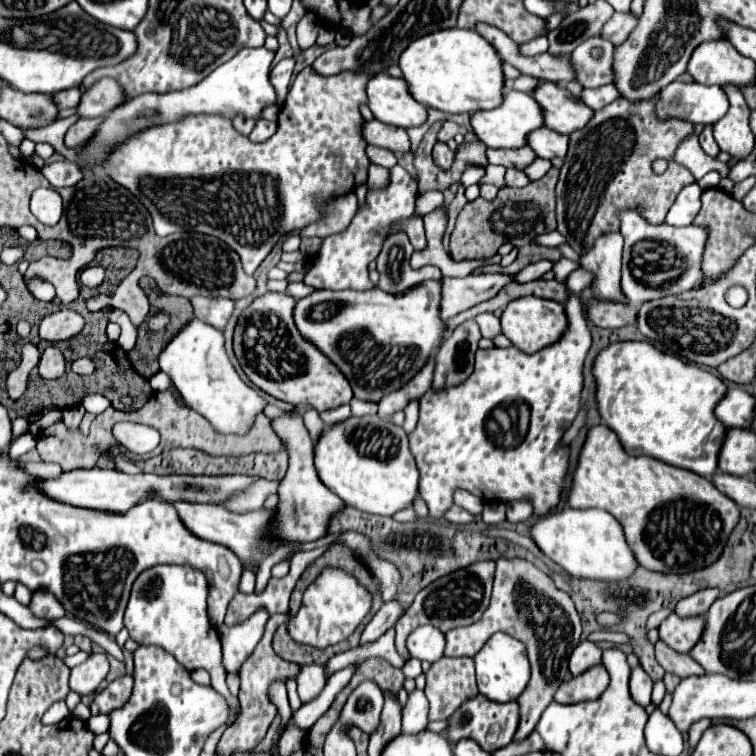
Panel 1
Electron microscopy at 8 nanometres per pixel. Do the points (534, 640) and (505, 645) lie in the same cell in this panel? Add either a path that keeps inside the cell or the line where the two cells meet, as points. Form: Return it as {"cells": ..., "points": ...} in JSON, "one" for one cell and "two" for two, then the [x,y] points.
{"cells":"two","points":[[474,658],[491,635],[498,632],[508,633],[525,644],[530,661],[530,679],[528,682]]}

